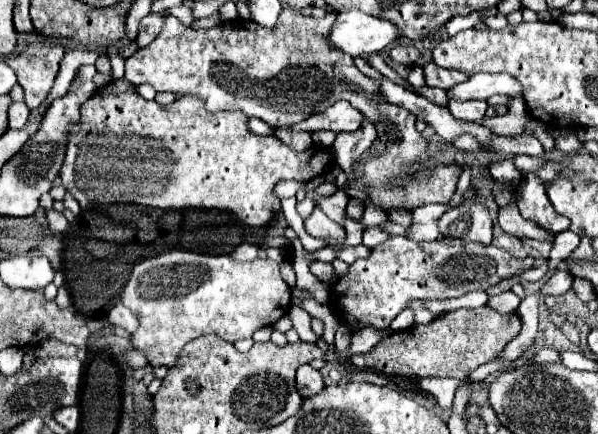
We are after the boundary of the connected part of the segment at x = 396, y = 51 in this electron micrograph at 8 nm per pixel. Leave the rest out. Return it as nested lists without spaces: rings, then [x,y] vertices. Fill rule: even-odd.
[[[397,45],[389,51],[389,55],[393,57],[393,61],[403,65],[413,65],[421,57],[421,53],[413,45]]]

